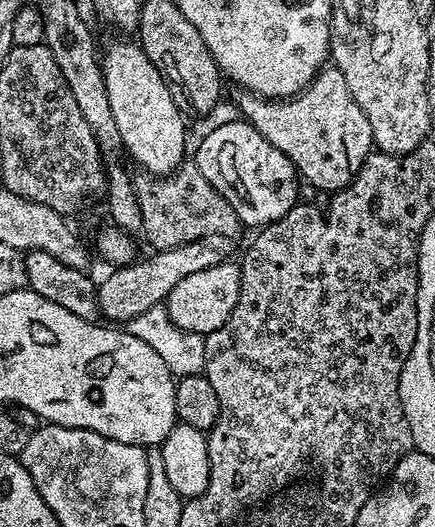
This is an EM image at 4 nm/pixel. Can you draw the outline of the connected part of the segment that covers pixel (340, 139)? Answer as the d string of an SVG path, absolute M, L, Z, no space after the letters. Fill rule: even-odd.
M329 65L292 99L265 99L261 95L238 94L235 104L246 123L271 141L297 167L297 174L321 191L343 190L359 173L363 161L374 150L371 125L355 105L347 81L338 67Z

